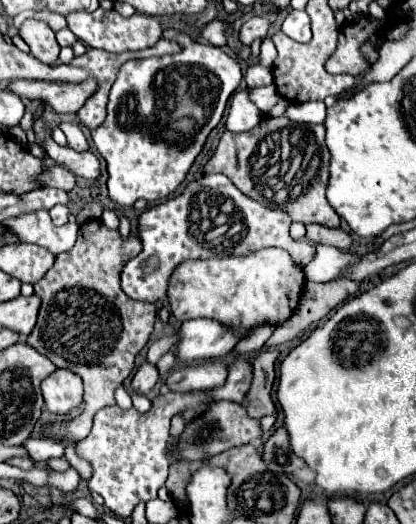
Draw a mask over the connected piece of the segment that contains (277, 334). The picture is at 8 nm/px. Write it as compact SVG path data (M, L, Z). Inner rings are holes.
M336 279L328 283L308 281L300 297L300 307L296 309L296 313L288 323L276 327L272 337L266 341L264 349L272 349L292 341L302 329L320 321L324 315L328 315L336 305L340 305L346 297L354 295L358 289L360 289L360 283L352 279Z

